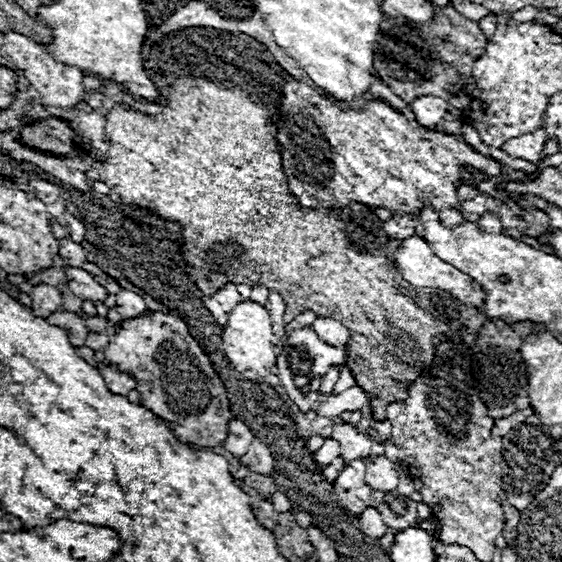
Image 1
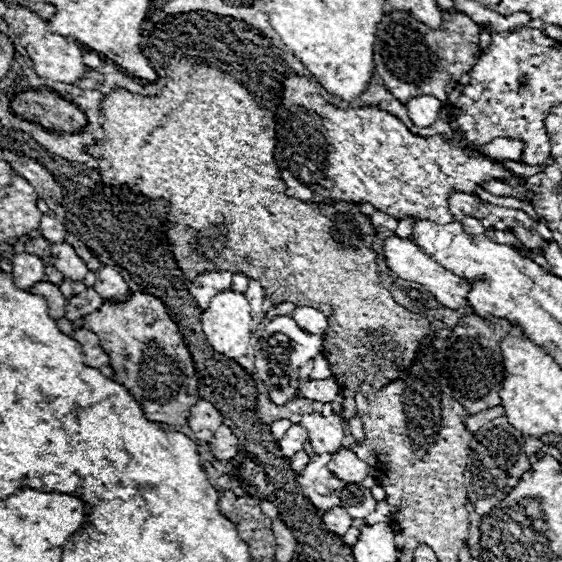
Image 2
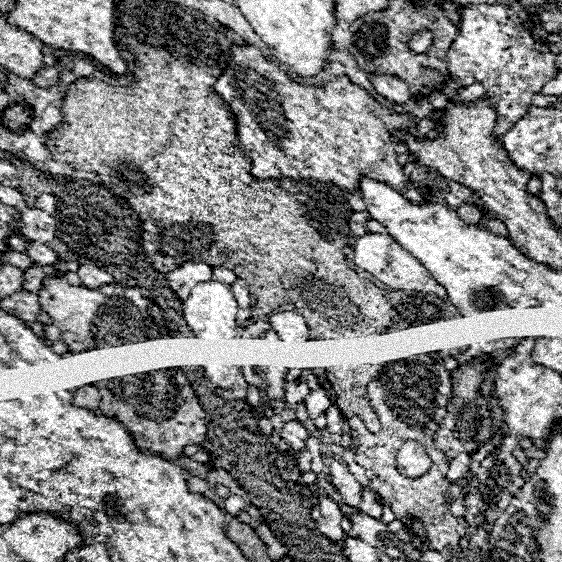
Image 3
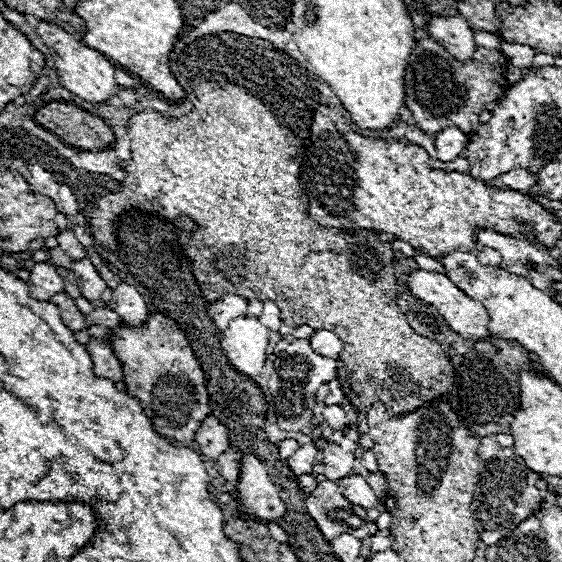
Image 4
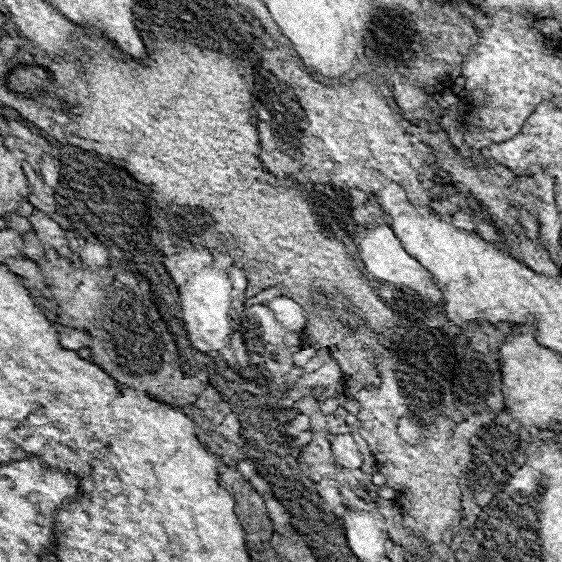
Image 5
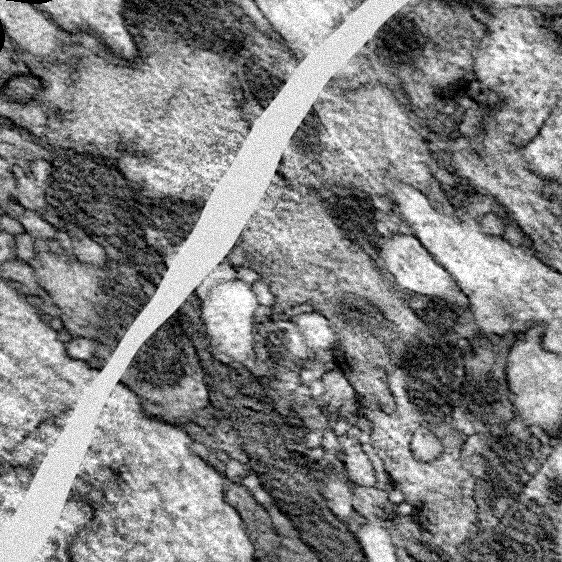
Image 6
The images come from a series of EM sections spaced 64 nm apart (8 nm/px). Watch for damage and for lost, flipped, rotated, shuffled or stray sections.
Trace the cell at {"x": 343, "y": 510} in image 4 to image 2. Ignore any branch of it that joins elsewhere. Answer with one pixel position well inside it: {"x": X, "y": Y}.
{"x": 323, "y": 488}

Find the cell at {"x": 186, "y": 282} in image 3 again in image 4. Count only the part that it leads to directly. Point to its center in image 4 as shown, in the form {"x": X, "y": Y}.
{"x": 222, "y": 311}

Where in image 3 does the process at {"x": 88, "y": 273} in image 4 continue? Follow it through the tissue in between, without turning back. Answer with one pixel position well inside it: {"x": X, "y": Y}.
{"x": 41, "y": 254}

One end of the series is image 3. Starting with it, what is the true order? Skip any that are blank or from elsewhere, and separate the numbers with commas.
3, 6, 5, 1, 2, 4

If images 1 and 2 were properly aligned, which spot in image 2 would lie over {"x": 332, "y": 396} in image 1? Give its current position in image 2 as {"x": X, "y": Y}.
{"x": 304, "y": 383}

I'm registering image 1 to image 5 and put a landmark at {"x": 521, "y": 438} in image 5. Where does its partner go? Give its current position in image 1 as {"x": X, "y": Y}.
{"x": 553, "y": 436}

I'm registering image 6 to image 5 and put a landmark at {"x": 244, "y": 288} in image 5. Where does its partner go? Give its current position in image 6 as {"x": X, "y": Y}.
{"x": 271, "y": 305}

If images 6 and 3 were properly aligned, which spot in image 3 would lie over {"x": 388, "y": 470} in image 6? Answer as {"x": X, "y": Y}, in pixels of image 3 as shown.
{"x": 376, "y": 489}

